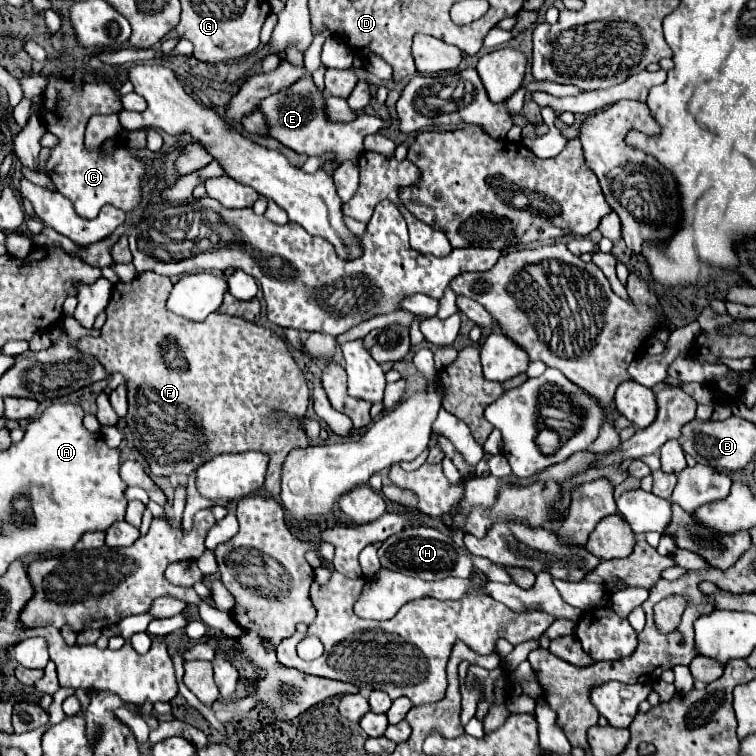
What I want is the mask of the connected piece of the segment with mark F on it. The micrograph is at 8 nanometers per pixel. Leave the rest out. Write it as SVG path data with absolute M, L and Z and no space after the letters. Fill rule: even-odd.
M140 272L132 282L118 282L118 284L114 284L112 300L110 300L110 304L106 308L106 324L102 326L100 336L98 338L92 338L92 336L80 338L76 348L80 348L80 352L84 352L86 356L92 356L92 358L100 360L100 364L104 366L104 370L108 374L120 372L124 376L126 388L128 388L128 414L124 418L126 420L126 430L132 434L134 446L146 458L146 462L150 466L150 472L154 476L168 478L170 474L192 474L196 468L200 468L202 464L206 464L214 456L258 450L258 452L264 452L264 454L270 456L268 472L266 472L266 480L264 480L264 490L270 496L274 496L274 500L276 500L278 494L280 494L280 466L282 466L284 458L288 456L288 452L292 448L302 448L302 446L308 446L310 442L308 442L306 434L300 428L296 428L294 424L286 424L286 422L272 424L272 422L266 422L264 418L270 412L270 408L280 408L280 410L288 412L290 416L300 416L300 418L306 414L306 406L308 406L310 394L308 394L308 386L306 386L304 374L300 372L300 368L296 366L294 358L290 356L284 340L278 338L274 332L270 332L270 330L266 330L266 328L262 328L262 326L258 326L254 322L248 322L248 320L242 320L242 318L236 318L236 316L228 316L228 314L222 314L222 312L210 314L204 322L192 322L192 320L186 320L186 318L180 318L180 316L172 314L170 310L166 310L166 300L172 288L173 283L170 282L170 278L154 274L154 272Z

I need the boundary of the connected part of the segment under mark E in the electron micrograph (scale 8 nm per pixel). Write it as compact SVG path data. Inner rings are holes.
M300 78L290 88L276 92L262 100L260 110L266 114L266 120L270 124L270 134L284 146L296 150L298 154L306 156L320 156L320 154L334 154L336 162L344 160L356 160L364 152L362 140L368 134L376 134L384 124L378 116L370 116L366 112L360 112L356 120L342 124L342 122L328 122L324 114L324 96L314 86L310 78Z

